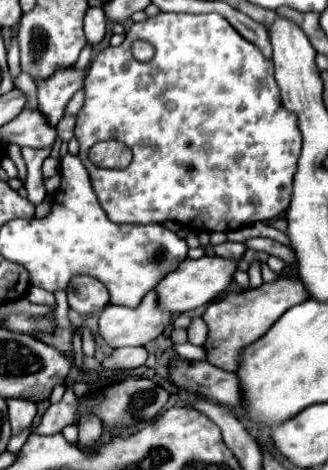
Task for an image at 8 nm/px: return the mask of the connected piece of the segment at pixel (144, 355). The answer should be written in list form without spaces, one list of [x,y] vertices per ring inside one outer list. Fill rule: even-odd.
[[[139,346],[139,348],[117,348],[109,360],[103,362],[105,368],[117,368],[117,370],[125,370],[125,368],[137,368],[143,366],[145,360],[149,358],[149,350]]]

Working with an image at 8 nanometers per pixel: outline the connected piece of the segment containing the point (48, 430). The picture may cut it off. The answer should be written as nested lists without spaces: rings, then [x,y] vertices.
[[[67,386],[61,402],[49,406],[49,410],[41,418],[39,426],[35,428],[35,434],[55,434],[55,432],[61,432],[67,424],[75,424],[79,418],[75,400],[77,398],[73,394],[73,388]]]

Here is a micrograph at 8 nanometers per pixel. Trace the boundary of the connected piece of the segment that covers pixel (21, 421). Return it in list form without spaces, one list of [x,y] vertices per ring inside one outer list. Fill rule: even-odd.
[[[25,398],[7,400],[7,408],[9,408],[9,422],[11,422],[11,428],[13,428],[13,434],[17,434],[23,428],[31,426],[31,422],[33,422],[33,418],[37,414],[35,402],[25,400]]]

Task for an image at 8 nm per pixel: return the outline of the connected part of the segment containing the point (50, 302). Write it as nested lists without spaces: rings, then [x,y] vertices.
[[[31,286],[27,290],[27,300],[33,302],[33,304],[45,304],[45,306],[55,306],[55,298],[51,292],[45,292],[43,288],[37,288],[37,286]]]

